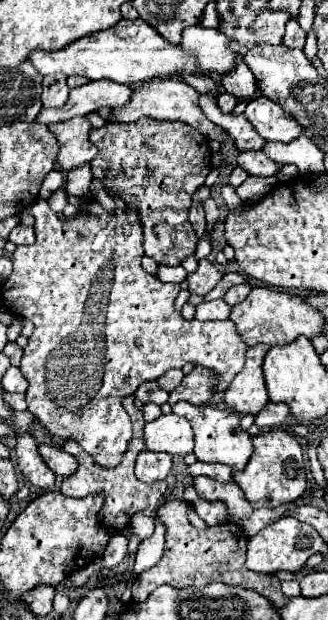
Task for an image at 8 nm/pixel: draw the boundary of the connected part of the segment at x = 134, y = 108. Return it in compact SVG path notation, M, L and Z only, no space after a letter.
M177 79L149 81L149 83L141 85L141 87L137 87L135 93L133 93L133 97L131 97L131 103L127 107L121 107L121 109L113 111L113 115L109 119L121 121L121 123L129 123L129 121L139 119L141 115L147 115L147 117L157 119L157 121L181 121L181 123L191 125L193 129L197 129L199 133L203 133L209 139L217 139L217 141L221 141L225 145L235 145L235 139L231 139L231 135L223 127L211 123L203 115L203 111L199 107L199 95L201 93L195 91L191 85L187 85L185 81L177 81Z

